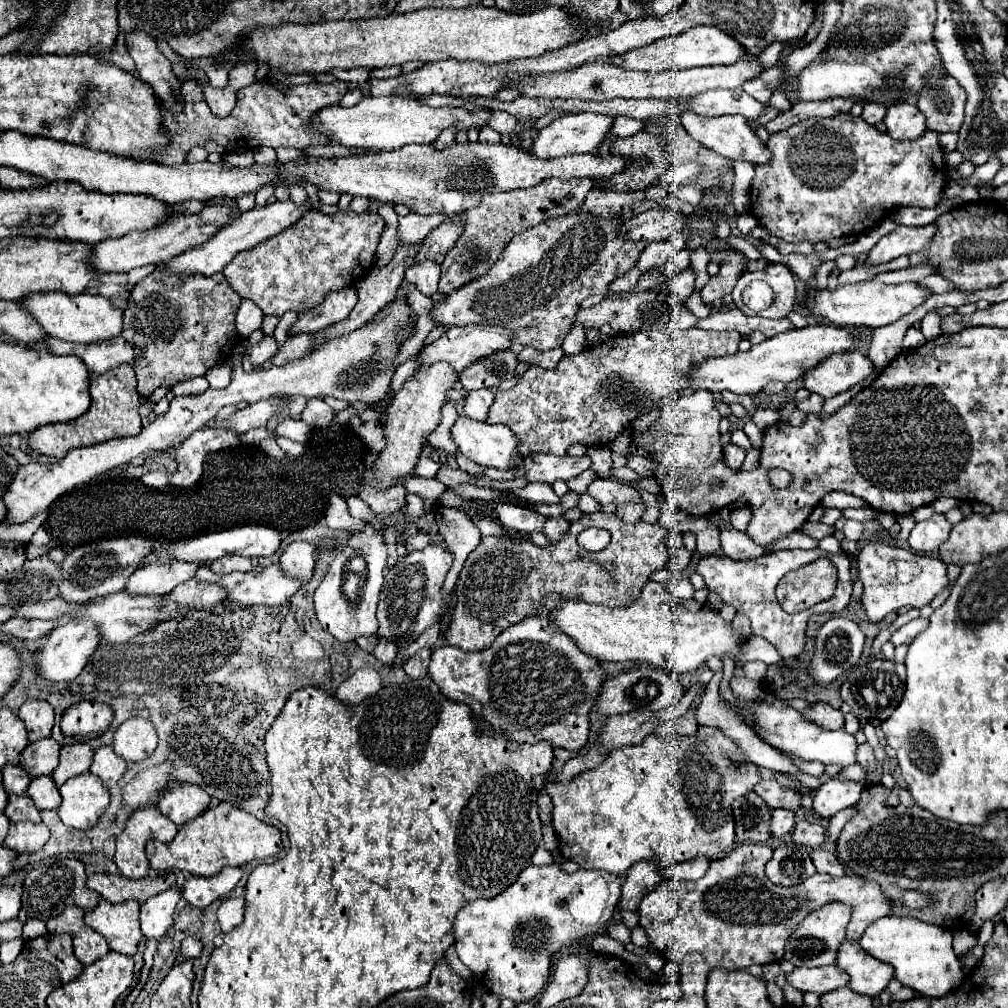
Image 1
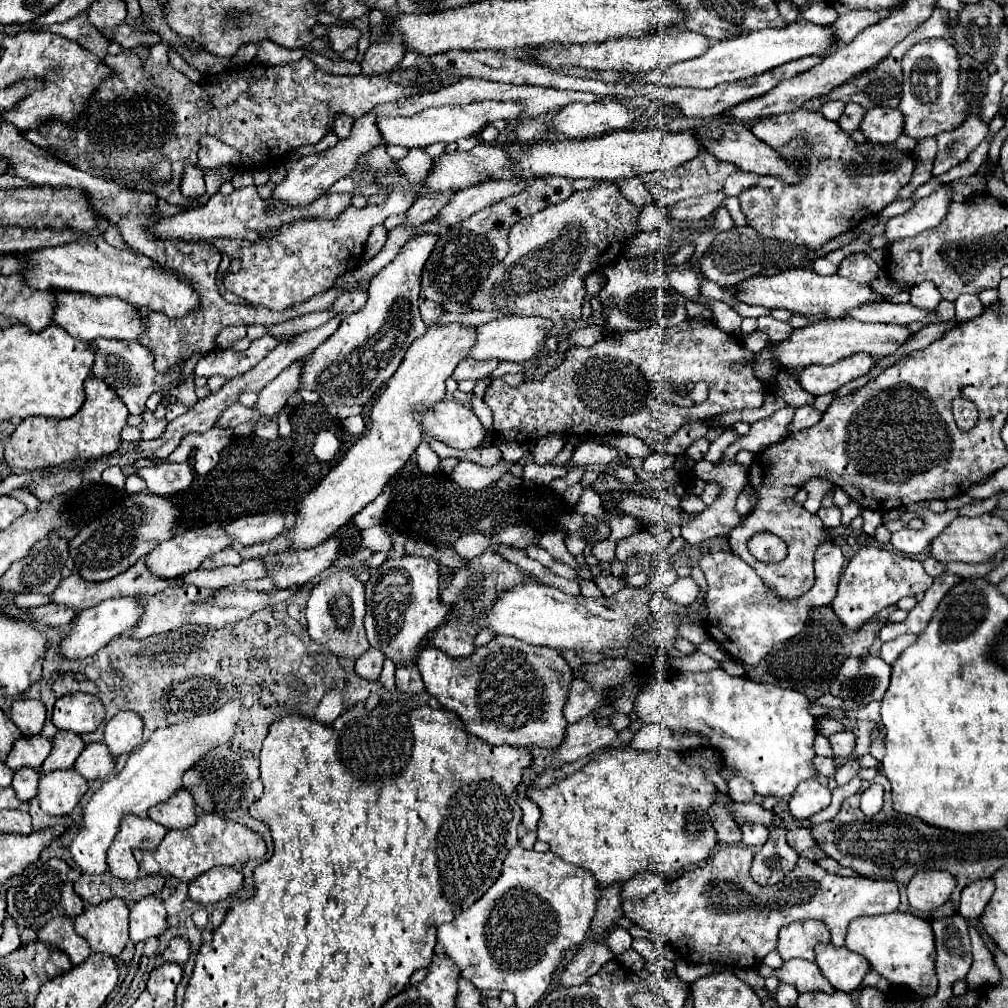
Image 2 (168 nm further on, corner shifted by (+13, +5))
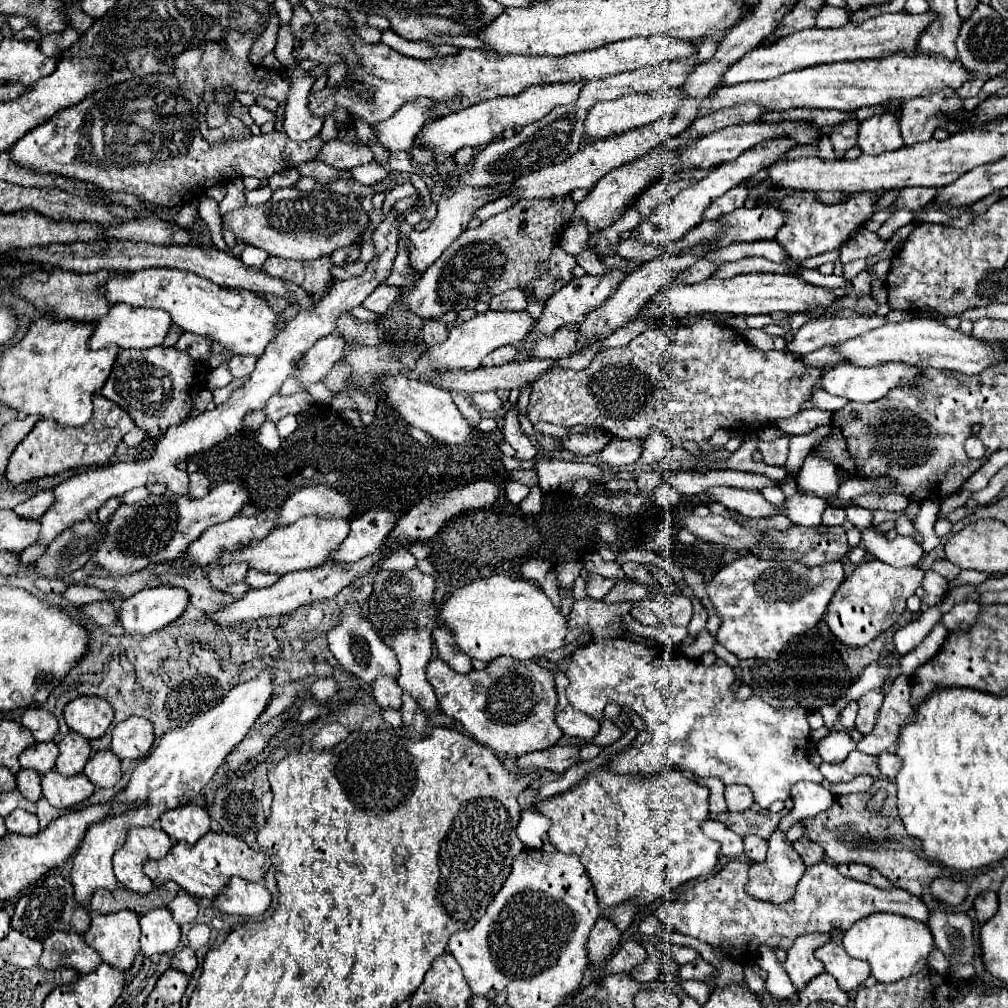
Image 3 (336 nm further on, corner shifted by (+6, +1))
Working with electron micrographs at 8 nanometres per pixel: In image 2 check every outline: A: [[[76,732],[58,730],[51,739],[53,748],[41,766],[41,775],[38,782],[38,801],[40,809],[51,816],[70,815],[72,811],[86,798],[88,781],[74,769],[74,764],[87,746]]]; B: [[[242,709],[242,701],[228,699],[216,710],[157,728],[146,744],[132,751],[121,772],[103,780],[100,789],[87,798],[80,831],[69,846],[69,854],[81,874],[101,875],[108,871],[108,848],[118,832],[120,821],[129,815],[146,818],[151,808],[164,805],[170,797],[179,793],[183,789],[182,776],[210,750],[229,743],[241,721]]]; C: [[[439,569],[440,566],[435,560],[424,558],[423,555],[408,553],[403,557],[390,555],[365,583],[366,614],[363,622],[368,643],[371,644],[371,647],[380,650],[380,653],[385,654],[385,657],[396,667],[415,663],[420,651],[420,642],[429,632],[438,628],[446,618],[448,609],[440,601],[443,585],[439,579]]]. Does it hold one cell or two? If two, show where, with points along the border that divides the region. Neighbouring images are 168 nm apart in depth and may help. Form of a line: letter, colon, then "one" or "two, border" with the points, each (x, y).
A: two, border (73, 767), (57, 769), (41, 773)
B: one
C: one

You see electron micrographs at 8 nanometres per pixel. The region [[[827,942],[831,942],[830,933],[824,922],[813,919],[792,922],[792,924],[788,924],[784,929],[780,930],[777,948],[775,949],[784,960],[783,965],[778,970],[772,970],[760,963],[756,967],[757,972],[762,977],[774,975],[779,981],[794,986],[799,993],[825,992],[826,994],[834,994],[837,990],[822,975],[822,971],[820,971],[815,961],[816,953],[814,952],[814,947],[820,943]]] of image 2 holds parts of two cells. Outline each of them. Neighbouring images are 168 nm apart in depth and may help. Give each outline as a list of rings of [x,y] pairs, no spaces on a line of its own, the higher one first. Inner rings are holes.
[[[813,919],[792,922],[779,932],[777,948],[782,960],[803,959],[815,961],[814,947],[831,942],[828,927]]]
[[[790,959],[784,961],[778,970],[772,970],[763,963],[757,965],[756,969],[762,977],[774,975],[779,981],[794,986],[799,993],[825,992],[834,994],[837,991],[822,975],[816,961]]]

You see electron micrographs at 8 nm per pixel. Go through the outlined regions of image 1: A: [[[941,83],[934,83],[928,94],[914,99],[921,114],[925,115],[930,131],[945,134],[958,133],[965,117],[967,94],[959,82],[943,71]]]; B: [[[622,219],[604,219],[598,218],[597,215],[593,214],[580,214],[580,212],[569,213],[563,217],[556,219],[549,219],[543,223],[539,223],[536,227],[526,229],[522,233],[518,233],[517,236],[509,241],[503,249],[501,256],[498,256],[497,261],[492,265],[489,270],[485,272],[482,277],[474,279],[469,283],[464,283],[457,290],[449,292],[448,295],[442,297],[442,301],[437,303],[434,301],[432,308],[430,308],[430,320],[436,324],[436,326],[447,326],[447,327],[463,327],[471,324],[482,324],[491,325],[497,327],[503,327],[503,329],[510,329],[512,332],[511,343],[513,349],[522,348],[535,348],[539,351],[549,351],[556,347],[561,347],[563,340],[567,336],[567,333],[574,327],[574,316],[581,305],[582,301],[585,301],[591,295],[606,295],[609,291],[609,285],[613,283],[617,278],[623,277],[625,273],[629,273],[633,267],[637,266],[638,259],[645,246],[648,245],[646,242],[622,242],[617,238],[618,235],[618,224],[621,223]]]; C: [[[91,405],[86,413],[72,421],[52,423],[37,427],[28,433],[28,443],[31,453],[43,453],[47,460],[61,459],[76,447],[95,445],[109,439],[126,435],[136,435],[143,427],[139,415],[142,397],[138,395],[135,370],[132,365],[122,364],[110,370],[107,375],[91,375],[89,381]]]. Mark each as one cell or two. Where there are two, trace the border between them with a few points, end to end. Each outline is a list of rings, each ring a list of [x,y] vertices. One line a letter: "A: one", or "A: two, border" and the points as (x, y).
A: one
B: one
C: one

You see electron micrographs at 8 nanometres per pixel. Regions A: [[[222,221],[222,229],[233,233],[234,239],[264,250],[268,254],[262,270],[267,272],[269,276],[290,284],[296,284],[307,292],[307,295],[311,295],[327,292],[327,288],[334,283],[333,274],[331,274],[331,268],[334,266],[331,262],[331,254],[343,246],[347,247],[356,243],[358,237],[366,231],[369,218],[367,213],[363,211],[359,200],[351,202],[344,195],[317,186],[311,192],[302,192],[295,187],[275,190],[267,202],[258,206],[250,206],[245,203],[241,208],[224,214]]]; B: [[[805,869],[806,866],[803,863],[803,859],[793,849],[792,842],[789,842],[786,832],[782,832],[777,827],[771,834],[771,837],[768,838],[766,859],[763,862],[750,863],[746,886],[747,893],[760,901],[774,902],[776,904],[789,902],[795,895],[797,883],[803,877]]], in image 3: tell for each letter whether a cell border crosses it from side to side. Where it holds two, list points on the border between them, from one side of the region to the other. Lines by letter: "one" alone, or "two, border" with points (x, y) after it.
A: two, border (268, 255), (292, 259), (314, 259), (325, 254), (330, 255)
B: one

